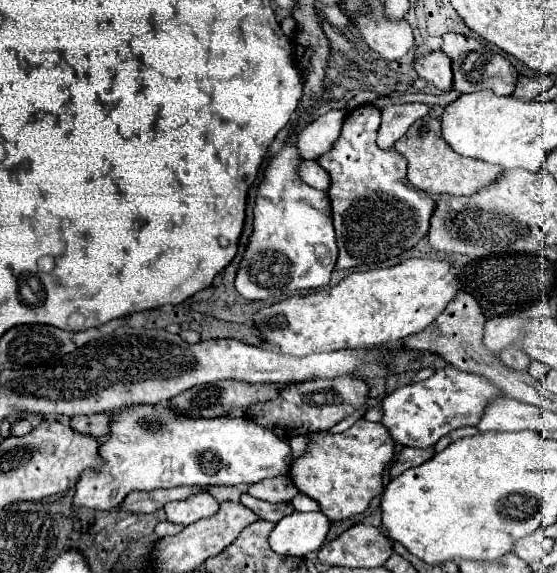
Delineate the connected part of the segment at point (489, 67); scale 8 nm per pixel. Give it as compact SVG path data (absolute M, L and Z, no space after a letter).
M445 34L443 36L443 48L453 66L453 90L457 92L479 92L479 90L493 90L501 96L511 96L517 86L517 70L497 52L489 50L485 44L481 44L475 38L461 36L461 34Z

